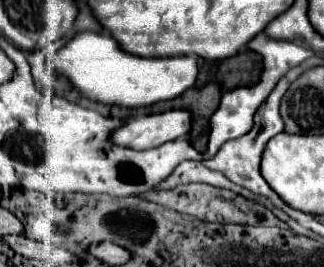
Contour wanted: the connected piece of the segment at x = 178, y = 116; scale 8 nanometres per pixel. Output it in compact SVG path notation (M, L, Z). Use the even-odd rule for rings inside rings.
M172 109L158 115L130 119L114 133L114 143L130 149L154 149L168 141L186 137L192 129L192 115L186 109Z

